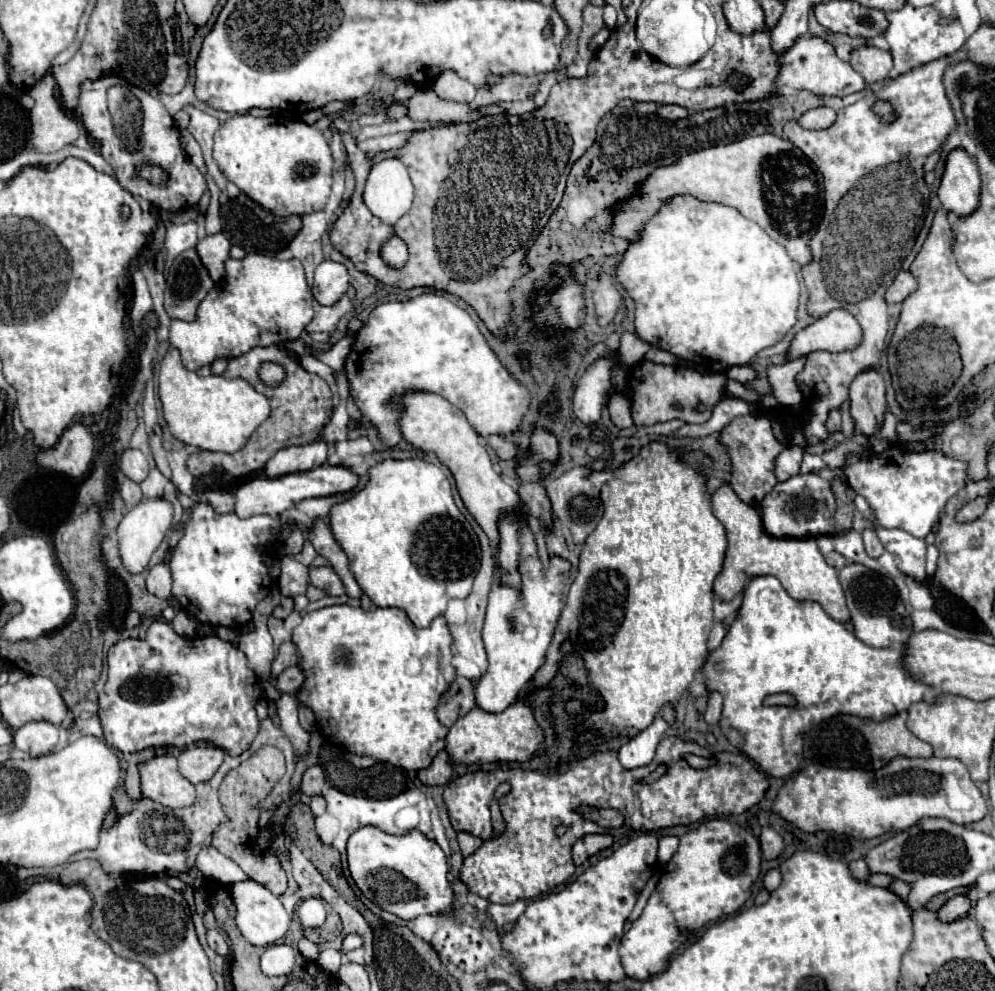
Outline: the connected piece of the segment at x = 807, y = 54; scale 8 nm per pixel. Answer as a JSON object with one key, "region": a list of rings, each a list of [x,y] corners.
{"region":[[[804,36],[780,58],[780,76],[776,76],[776,90],[786,86],[796,90],[804,88],[820,96],[846,96],[866,88],[866,82],[850,64],[844,64],[836,56],[832,44],[822,38]]]}

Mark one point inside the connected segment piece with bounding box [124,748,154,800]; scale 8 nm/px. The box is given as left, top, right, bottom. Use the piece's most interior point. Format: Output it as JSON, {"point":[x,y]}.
{"point":[132,781]}

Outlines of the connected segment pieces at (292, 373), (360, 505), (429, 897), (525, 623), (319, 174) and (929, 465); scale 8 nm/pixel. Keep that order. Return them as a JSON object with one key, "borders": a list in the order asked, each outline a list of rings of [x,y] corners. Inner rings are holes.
{"borders":[[[[268,346],[268,348],[252,348],[248,354],[244,356],[238,356],[234,360],[228,362],[228,368],[224,372],[224,376],[232,378],[232,374],[238,374],[240,378],[248,380],[252,384],[252,388],[256,388],[256,392],[264,394],[268,400],[270,400],[270,406],[272,406],[272,412],[270,412],[270,424],[260,424],[256,428],[256,432],[250,436],[250,442],[234,452],[234,454],[222,454],[222,452],[198,452],[194,456],[190,456],[188,460],[188,468],[194,476],[200,476],[200,474],[208,474],[208,472],[224,472],[224,480],[232,480],[232,478],[240,478],[240,476],[246,476],[250,472],[256,472],[260,470],[272,456],[278,448],[284,448],[288,446],[290,438],[296,438],[300,436],[300,424],[302,424],[302,416],[304,416],[304,410],[306,408],[312,408],[316,406],[316,410],[324,410],[326,416],[330,416],[332,412],[332,392],[328,388],[328,384],[316,376],[316,374],[310,374],[306,372],[300,362],[290,356],[288,352],[280,350],[278,346]],[[264,360],[272,360],[272,362],[278,362],[286,368],[286,380],[276,386],[276,388],[268,388],[260,382],[258,378],[258,368]]],[[[410,458],[410,460],[382,460],[380,464],[376,466],[370,466],[368,468],[368,484],[358,490],[356,494],[352,494],[348,500],[342,500],[338,504],[332,506],[332,512],[330,512],[330,530],[336,538],[336,542],[342,546],[342,550],[346,552],[348,556],[348,562],[350,562],[350,572],[354,574],[356,582],[360,584],[362,592],[380,608],[400,608],[408,614],[408,618],[412,620],[412,624],[416,624],[418,628],[426,628],[436,616],[444,614],[446,610],[446,604],[450,598],[466,598],[472,590],[472,580],[480,568],[480,542],[478,542],[478,536],[474,534],[472,526],[466,522],[464,514],[458,510],[458,506],[454,504],[454,498],[452,498],[452,486],[446,478],[446,474],[442,472],[440,466],[432,464],[432,462],[426,462],[422,458]]],[[[372,826],[358,828],[348,838],[348,870],[370,902],[402,920],[412,920],[420,914],[438,914],[454,902],[448,882],[448,858],[434,840],[416,830],[392,836]]],[[[524,524],[520,530],[520,542],[522,542],[522,552],[520,552],[522,590],[512,590],[508,586],[502,586],[498,582],[498,572],[494,572],[494,584],[490,590],[486,622],[482,632],[488,654],[488,670],[478,680],[474,692],[476,692],[476,706],[490,714],[504,712],[512,702],[516,702],[524,686],[544,664],[560,616],[560,596],[572,582],[570,562],[562,562],[560,558],[550,558],[550,568],[548,572],[544,572],[544,566],[538,556],[538,546],[528,524]]],[[[250,114],[232,116],[220,126],[220,130],[214,136],[214,158],[230,182],[234,182],[246,196],[250,196],[254,202],[258,202],[276,216],[312,214],[324,208],[324,204],[328,202],[334,160],[322,132],[314,126],[308,126],[306,122],[272,122],[268,118],[254,118]]],[[[902,450],[900,462],[888,460],[886,464],[870,456],[848,454],[842,468],[846,484],[868,500],[882,528],[900,528],[916,538],[926,534],[940,522],[946,502],[968,482],[968,462],[944,456],[944,452],[908,452]]]]}

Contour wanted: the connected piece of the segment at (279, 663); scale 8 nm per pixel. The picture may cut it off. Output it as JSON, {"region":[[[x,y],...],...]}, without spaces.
{"region":[[[286,642],[286,644],[282,644],[282,646],[280,646],[278,656],[276,656],[276,660],[272,662],[272,676],[282,674],[282,670],[284,670],[284,668],[294,666],[294,664],[298,664],[296,646],[294,646],[292,642]]]}

